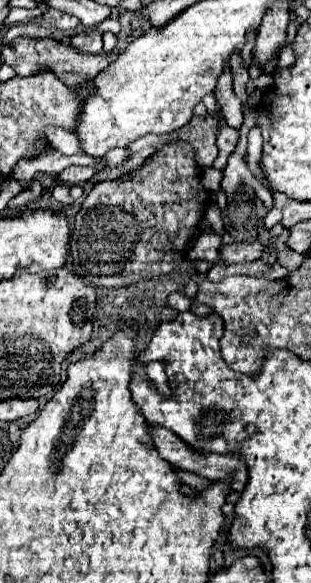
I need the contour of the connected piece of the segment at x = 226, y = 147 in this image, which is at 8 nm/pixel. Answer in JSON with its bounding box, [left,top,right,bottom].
[212,122,238,170]

